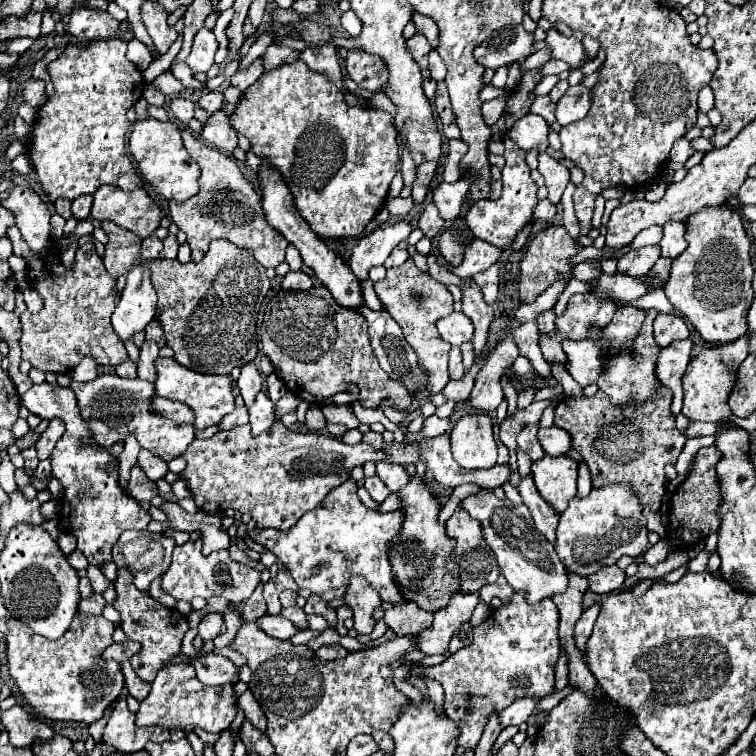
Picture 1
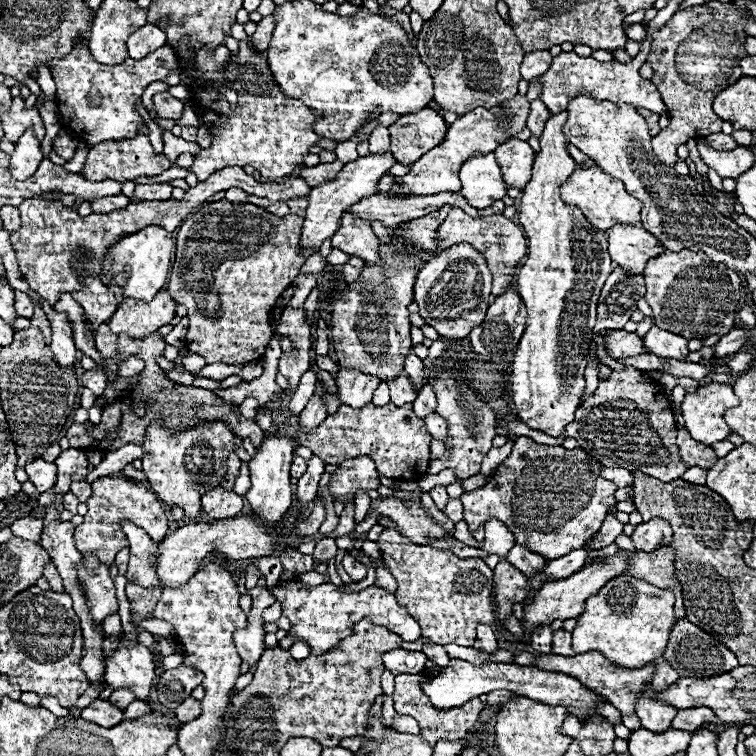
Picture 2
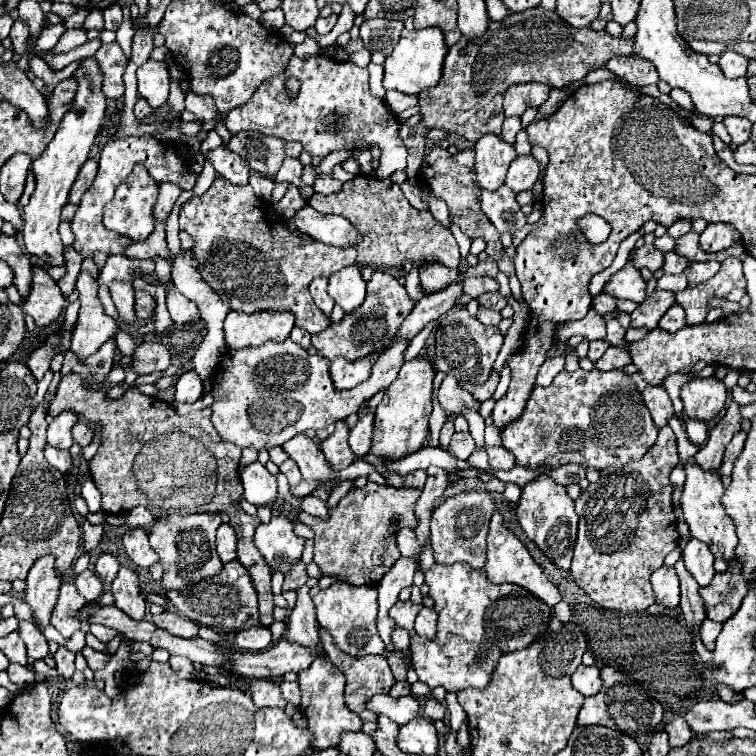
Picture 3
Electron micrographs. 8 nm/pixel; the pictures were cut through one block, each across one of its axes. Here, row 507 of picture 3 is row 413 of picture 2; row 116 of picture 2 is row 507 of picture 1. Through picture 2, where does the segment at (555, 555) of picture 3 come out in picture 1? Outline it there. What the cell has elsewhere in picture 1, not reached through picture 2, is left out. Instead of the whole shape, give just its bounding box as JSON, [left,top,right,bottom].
[532,456,576,512]

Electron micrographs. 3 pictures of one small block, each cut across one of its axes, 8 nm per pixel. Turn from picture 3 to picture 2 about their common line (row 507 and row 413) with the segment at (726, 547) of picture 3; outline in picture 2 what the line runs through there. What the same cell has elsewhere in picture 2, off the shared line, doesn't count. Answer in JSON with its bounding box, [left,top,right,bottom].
[680,384,738,444]

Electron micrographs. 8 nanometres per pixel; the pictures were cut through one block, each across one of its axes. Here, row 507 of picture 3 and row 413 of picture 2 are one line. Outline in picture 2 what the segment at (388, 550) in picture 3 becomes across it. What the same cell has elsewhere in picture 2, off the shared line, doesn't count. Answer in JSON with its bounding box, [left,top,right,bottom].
[296,402,432,480]

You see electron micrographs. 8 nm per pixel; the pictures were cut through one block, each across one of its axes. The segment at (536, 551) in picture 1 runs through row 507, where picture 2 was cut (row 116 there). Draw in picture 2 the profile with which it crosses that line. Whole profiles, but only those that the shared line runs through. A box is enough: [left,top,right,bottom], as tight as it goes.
[390,96,528,196]

